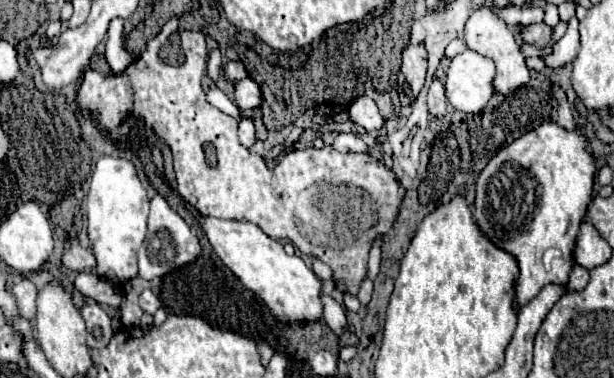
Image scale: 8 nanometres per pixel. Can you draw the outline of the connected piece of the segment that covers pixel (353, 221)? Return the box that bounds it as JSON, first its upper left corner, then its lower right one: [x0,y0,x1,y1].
[77,19,405,295]

